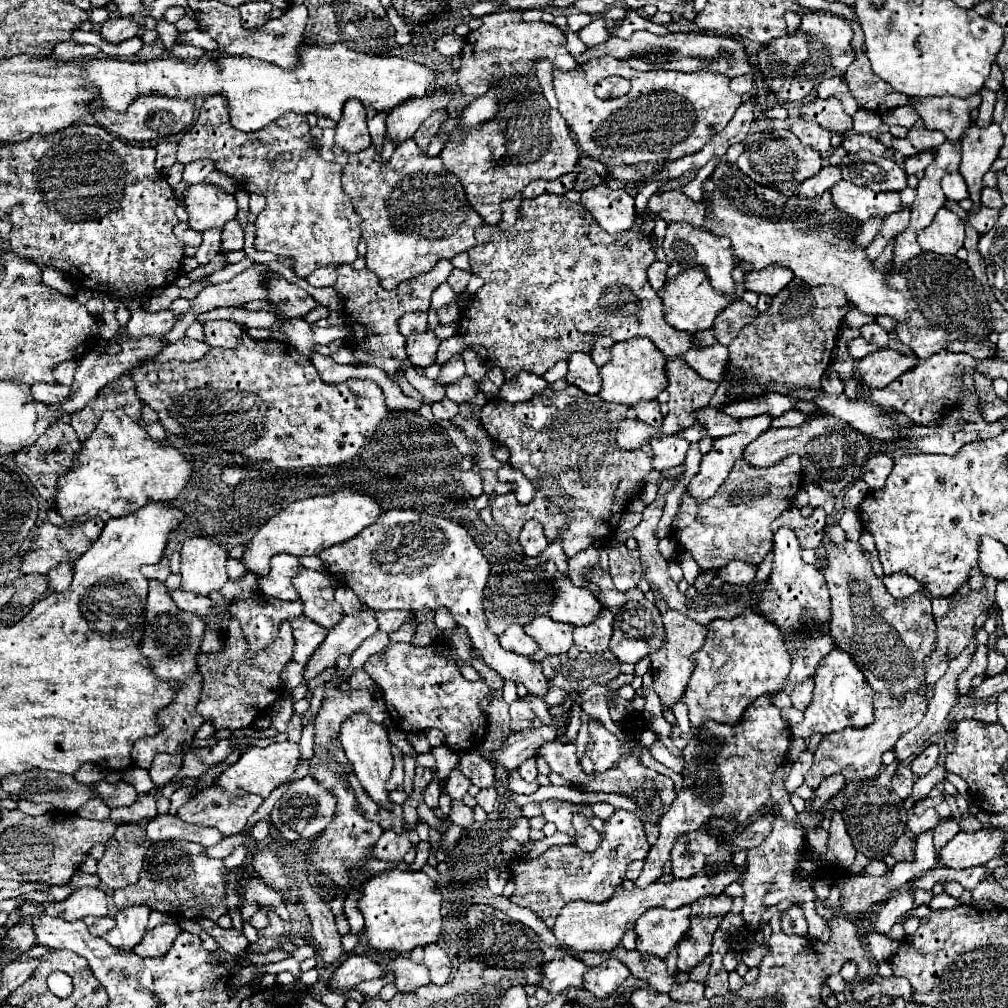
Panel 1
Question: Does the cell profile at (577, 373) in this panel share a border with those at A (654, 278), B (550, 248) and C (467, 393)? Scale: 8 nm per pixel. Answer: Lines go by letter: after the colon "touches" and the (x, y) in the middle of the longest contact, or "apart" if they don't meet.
A: apart
B: touches (578, 351)
C: apart

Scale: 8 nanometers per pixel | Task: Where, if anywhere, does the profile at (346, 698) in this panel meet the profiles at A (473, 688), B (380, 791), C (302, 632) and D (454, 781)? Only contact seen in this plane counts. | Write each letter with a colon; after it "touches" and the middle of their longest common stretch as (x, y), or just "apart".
A: touches (385, 707)
B: touches (352, 715)
C: apart
D: apart

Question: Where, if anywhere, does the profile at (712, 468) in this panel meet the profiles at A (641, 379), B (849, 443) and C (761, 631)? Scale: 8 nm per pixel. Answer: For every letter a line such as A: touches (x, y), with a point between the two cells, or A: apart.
A: apart
B: touches (752, 441)
C: apart

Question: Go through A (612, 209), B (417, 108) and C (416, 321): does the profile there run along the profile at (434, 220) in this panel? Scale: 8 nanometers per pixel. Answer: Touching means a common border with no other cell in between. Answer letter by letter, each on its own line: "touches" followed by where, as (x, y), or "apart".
A: apart
B: touches (404, 141)
C: apart

